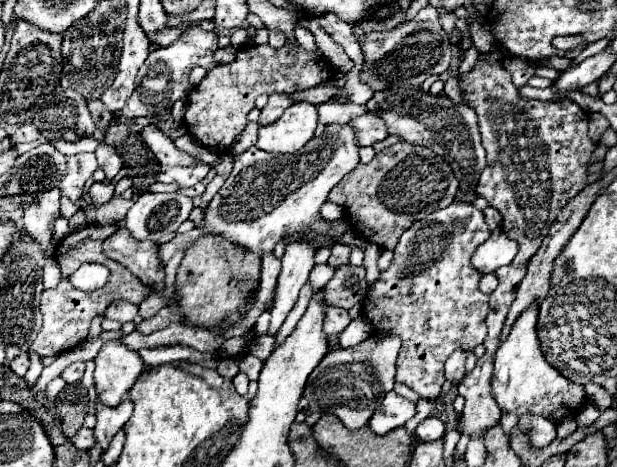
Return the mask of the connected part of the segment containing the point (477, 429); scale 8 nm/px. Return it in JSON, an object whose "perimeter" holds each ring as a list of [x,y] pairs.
{"perimeter":[[[479,54],[473,70],[459,76],[459,86],[463,100],[477,112],[483,148],[487,150],[487,168],[479,178],[477,194],[487,198],[491,206],[499,210],[503,216],[503,232],[519,244],[519,252],[511,266],[501,266],[495,272],[499,286],[489,300],[489,332],[483,342],[487,352],[459,384],[459,394],[465,398],[465,410],[457,426],[461,434],[475,438],[499,424],[501,418],[501,408],[493,402],[491,394],[493,360],[501,344],[501,328],[515,300],[517,286],[527,272],[529,260],[541,248],[549,224],[553,224],[553,216],[557,216],[557,212],[561,212],[561,208],[587,186],[587,164],[595,146],[587,136],[589,114],[583,108],[571,100],[539,102],[523,98],[519,88],[511,82],[509,70],[499,62],[489,62],[487,54]]]}

